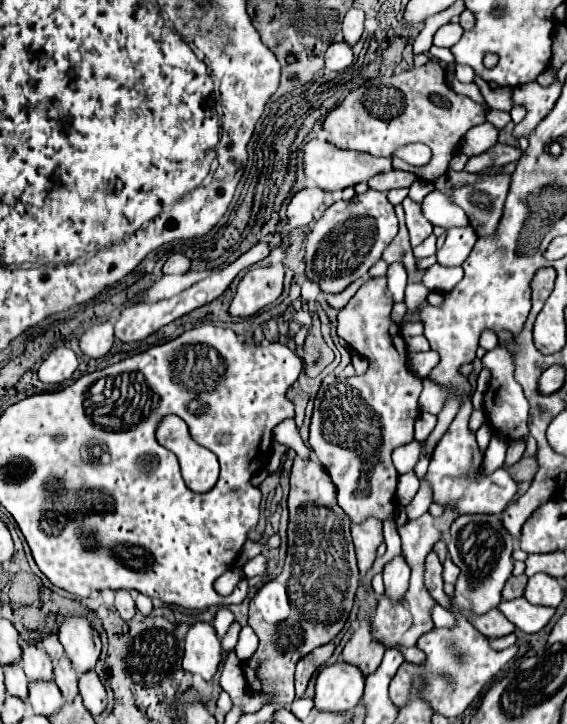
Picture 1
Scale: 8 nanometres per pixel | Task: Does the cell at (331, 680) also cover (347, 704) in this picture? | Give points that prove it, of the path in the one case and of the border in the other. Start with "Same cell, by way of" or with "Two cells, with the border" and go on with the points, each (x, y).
Same cell, by way of (345, 705)

